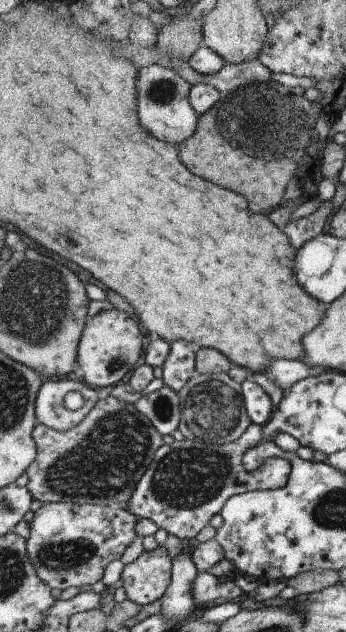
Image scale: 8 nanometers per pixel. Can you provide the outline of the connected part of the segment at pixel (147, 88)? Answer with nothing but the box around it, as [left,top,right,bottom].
[135,64,199,147]

